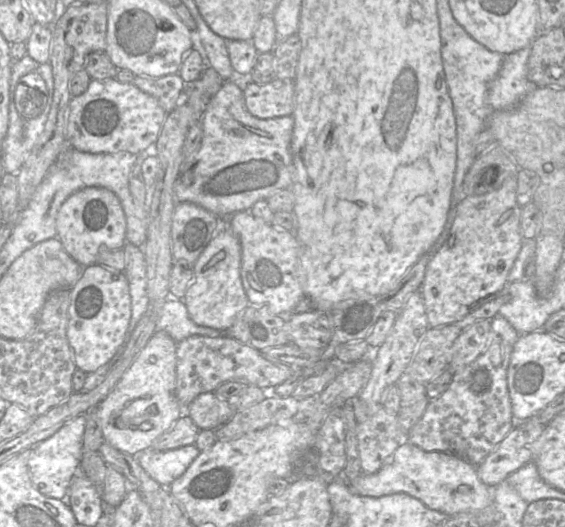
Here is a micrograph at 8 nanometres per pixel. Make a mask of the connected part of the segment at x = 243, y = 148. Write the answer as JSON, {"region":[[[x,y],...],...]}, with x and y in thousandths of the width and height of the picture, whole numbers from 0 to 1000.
{"region":[[[398,152],[373,186],[358,222],[359,260],[347,287],[326,300],[308,349],[313,383],[338,383],[384,412],[407,412],[427,400],[442,400],[458,380],[473,380],[499,359],[515,359],[519,345],[519,292],[515,281],[520,241],[519,220],[462,226],[444,218],[432,195],[430,173],[411,152]]]}

